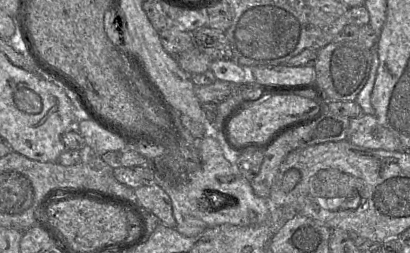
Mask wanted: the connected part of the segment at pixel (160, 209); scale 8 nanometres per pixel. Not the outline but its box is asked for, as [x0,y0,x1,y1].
[133,183,176,227]

